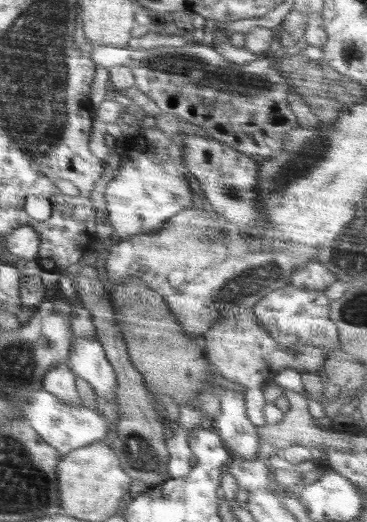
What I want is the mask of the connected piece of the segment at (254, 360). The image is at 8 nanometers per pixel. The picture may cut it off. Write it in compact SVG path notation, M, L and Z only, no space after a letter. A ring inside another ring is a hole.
M226 308L226 310L220 310L222 318L215 322L204 333L205 343L205 358L209 360L219 372L222 378L226 380L239 383L247 388L245 394L245 411L247 411L247 417L249 421L253 423L256 428L267 425L265 415L263 414L263 408L267 404L265 397L263 397L262 384L270 382L279 372L283 372L286 369L292 369L299 373L317 374L327 356L326 352L322 348L317 346L302 346L298 350L286 350L281 344L278 344L269 334L265 328L262 328L258 324L257 316L253 313L252 308L248 310L245 308Z

